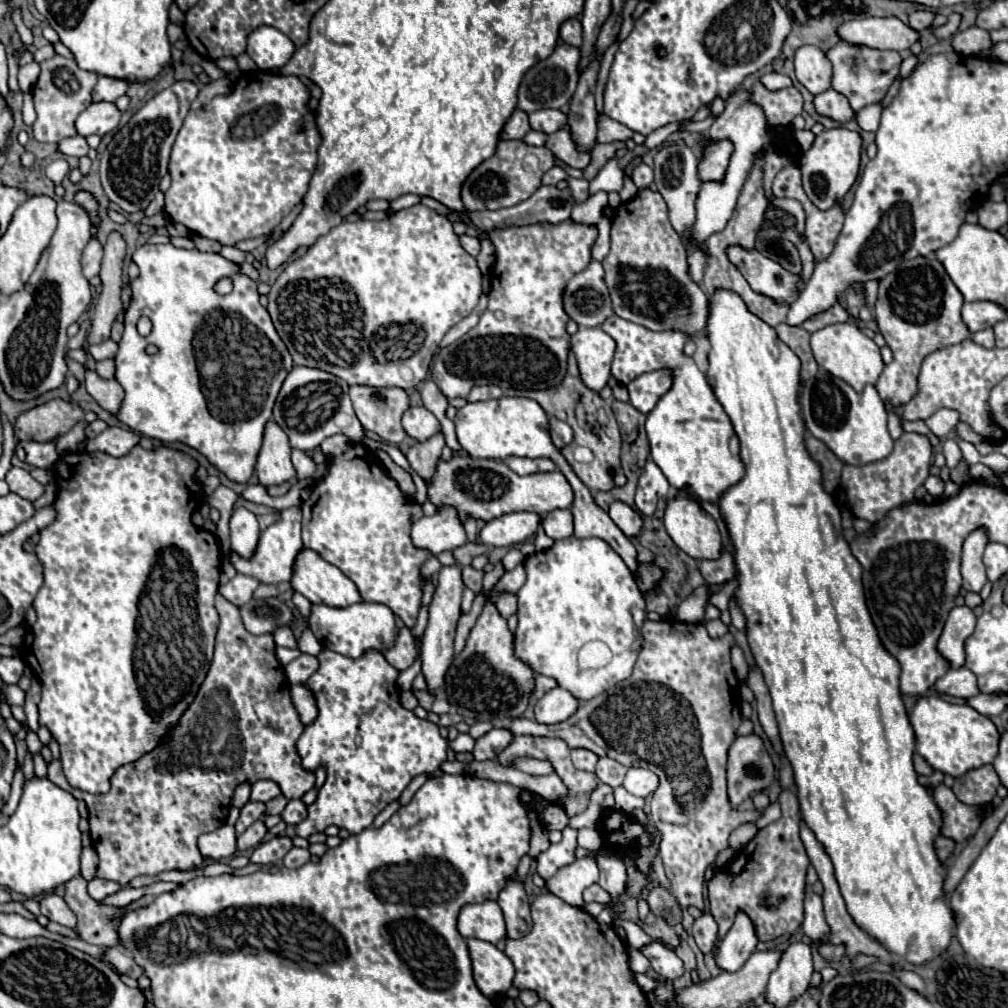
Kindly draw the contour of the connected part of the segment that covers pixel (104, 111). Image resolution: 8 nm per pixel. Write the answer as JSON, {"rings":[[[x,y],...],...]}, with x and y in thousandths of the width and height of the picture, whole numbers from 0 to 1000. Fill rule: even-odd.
{"rings":[[[91,102],[85,110],[81,110],[75,118],[75,132],[81,136],[89,134],[105,134],[119,120],[119,110],[113,102]]]}

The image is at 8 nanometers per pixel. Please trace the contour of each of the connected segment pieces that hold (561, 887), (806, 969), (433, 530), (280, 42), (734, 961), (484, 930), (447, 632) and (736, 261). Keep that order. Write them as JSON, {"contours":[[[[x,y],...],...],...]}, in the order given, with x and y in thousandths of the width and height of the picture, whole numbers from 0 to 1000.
{"contours":[[[[587,848],[571,852],[567,858],[558,860],[548,872],[542,874],[542,880],[546,886],[562,894],[563,898],[577,900],[577,884],[591,876],[595,870],[595,862],[591,858],[591,852]]],[[[796,934],[784,936],[776,943],[770,963],[764,967],[760,993],[768,995],[770,999],[782,997],[786,991],[794,989],[800,983],[806,965],[808,965],[806,941]]],[[[440,503],[440,507],[435,507],[433,511],[417,513],[409,521],[409,539],[413,545],[423,545],[429,551],[462,541],[462,529],[452,505]]],[[[256,27],[246,37],[244,53],[254,61],[258,70],[280,68],[292,51],[292,43],[272,27]]],[[[732,904],[726,922],[720,926],[712,939],[710,957],[718,963],[732,963],[750,943],[750,938],[752,930],[746,912],[738,904]]],[[[492,894],[460,898],[454,908],[454,924],[462,932],[470,930],[484,936],[494,936],[502,930],[502,918],[496,898]]],[[[438,563],[437,570],[435,570],[435,580],[433,580],[433,588],[431,594],[427,598],[427,614],[425,614],[425,622],[421,626],[419,632],[419,640],[417,640],[417,654],[419,654],[419,670],[425,678],[425,686],[429,689],[435,689],[440,684],[440,668],[444,666],[444,660],[448,658],[448,640],[450,640],[450,628],[452,628],[452,618],[458,610],[456,606],[456,592],[458,592],[458,572],[456,572],[456,563]]],[[[736,243],[722,245],[722,257],[750,291],[758,291],[758,295],[766,295],[772,303],[786,303],[792,295],[790,281],[796,279],[796,273],[784,271],[772,259],[758,255],[750,245],[738,247]]]]}

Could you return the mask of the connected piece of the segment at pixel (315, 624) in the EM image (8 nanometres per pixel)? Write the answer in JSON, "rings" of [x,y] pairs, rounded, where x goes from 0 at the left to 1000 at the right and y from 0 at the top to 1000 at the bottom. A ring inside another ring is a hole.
{"rings":[[[353,598],[343,604],[331,604],[325,600],[310,600],[308,610],[308,624],[313,630],[313,634],[323,642],[343,652],[359,652],[361,648],[373,644],[377,648],[389,644],[393,638],[393,616],[391,608],[377,598]]]}

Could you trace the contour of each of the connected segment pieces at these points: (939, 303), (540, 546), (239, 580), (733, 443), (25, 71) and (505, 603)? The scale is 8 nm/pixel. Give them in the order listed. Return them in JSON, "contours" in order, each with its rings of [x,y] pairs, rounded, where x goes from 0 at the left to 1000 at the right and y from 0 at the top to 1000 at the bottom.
{"contours":[[[[909,255],[891,263],[891,267],[879,273],[871,285],[871,324],[877,332],[881,344],[887,350],[885,360],[881,360],[869,380],[873,394],[885,402],[881,412],[881,426],[887,436],[893,436],[897,430],[895,414],[891,412],[891,404],[899,402],[909,394],[911,386],[911,370],[917,354],[929,346],[937,346],[940,342],[948,342],[956,336],[964,334],[964,328],[956,322],[952,314],[952,307],[956,303],[954,291],[938,273],[937,265],[929,257]]],[[[537,520],[534,523],[530,540],[531,540],[532,548],[537,548],[539,546],[542,546],[550,540],[550,536],[545,534],[541,530]]],[[[234,568],[232,574],[228,574],[224,580],[218,580],[218,588],[232,600],[240,602],[250,594],[250,588],[254,586],[254,582],[258,580],[258,576],[254,576],[254,572],[246,572],[240,568]]],[[[611,313],[603,314],[603,318],[597,320],[597,326],[611,338],[607,372],[615,380],[625,380],[629,374],[657,364],[665,364],[669,368],[667,386],[653,398],[641,416],[647,455],[667,483],[673,487],[679,485],[683,491],[696,497],[712,499],[714,493],[734,477],[738,471],[738,461],[732,451],[730,430],[722,412],[718,410],[718,404],[714,398],[710,398],[702,376],[692,368],[688,356],[677,350],[683,334],[669,328],[649,330]]],[[[28,63],[28,64],[24,64],[24,66],[20,66],[20,70],[18,70],[18,82],[20,82],[20,88],[26,92],[26,90],[30,90],[32,88],[32,84],[36,82],[36,78],[38,78],[38,63]]],[[[498,586],[498,588],[494,590],[492,604],[494,604],[496,610],[502,612],[502,614],[504,614],[506,610],[510,610],[510,608],[512,608],[512,590],[510,590],[510,588],[502,588],[502,586]]]]}

